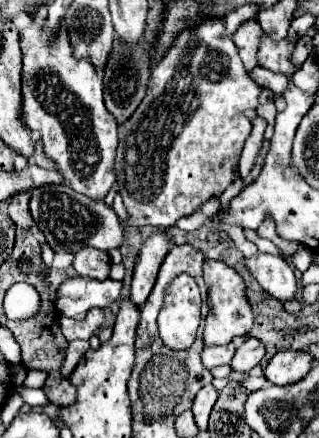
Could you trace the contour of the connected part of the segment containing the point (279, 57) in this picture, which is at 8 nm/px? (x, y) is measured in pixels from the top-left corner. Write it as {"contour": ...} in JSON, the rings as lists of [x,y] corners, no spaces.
{"contour":[[[261,36],[261,46],[259,46],[259,66],[269,68],[273,72],[285,72],[285,74],[293,74],[295,66],[291,64],[291,52],[293,52],[293,44],[289,44],[287,40],[281,42],[273,42],[269,36]]]}

